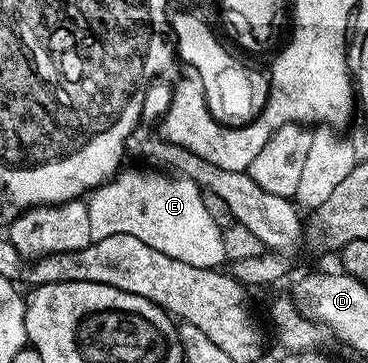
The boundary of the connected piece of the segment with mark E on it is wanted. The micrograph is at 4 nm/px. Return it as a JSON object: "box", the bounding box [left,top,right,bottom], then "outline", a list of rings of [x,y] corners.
{"box":[87,172,225,269],"outline":[[[127,172],[116,175],[114,178],[106,181],[90,193],[87,200],[87,209],[89,210],[89,234],[91,239],[95,239],[96,236],[102,238],[109,238],[109,234],[133,234],[137,238],[141,238],[141,242],[145,242],[149,246],[153,246],[153,250],[161,250],[161,254],[169,254],[169,258],[177,258],[177,262],[189,262],[189,266],[197,266],[198,268],[213,268],[218,269],[225,261],[225,246],[221,242],[223,237],[223,229],[217,226],[217,223],[213,222],[212,215],[205,210],[205,204],[202,201],[203,192],[198,196],[195,196],[195,190],[197,188],[191,180],[159,180],[154,174],[148,174],[146,176],[143,172]]]}

